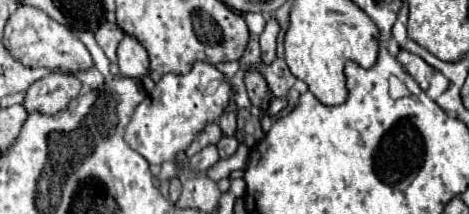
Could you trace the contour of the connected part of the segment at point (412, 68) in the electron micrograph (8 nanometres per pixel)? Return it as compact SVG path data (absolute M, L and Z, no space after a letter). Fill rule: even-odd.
M399 51L397 61L405 67L405 71L419 83L419 87L425 91L429 87L429 79L433 77L433 67L429 67L421 57L409 53L409 51Z

